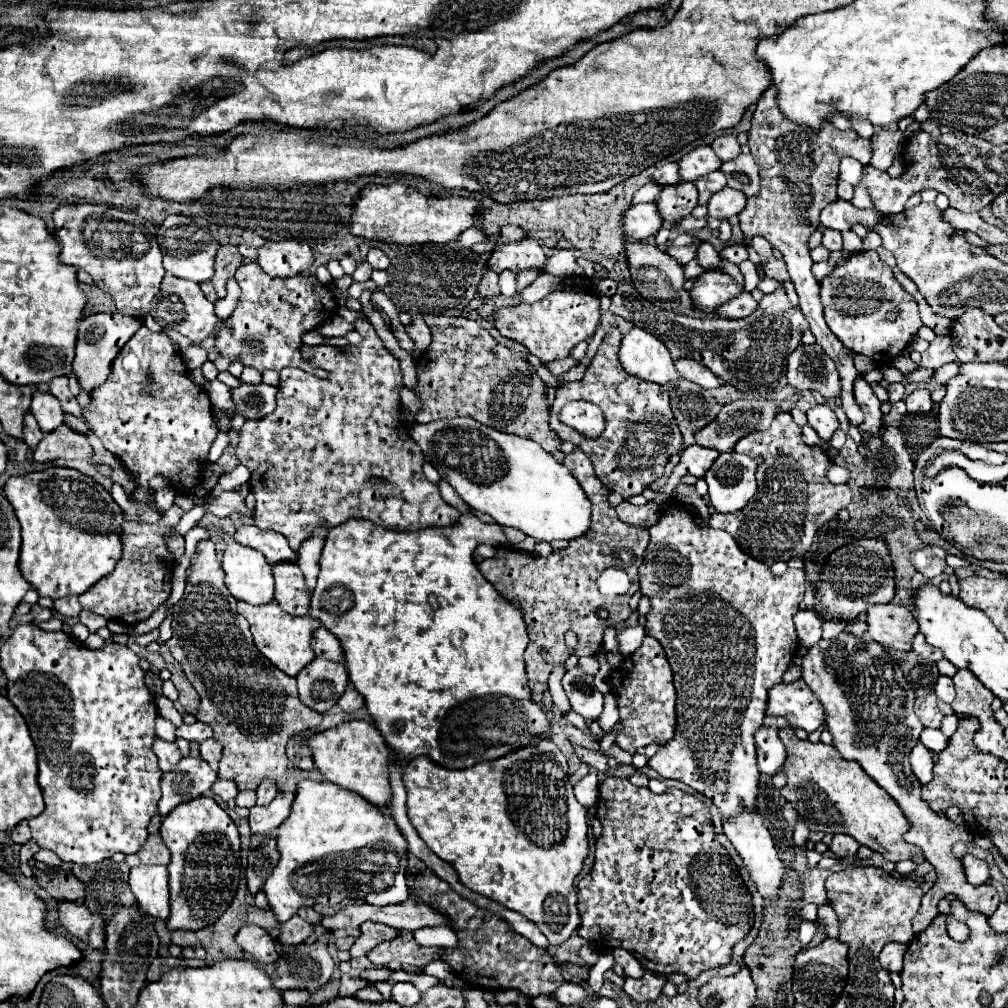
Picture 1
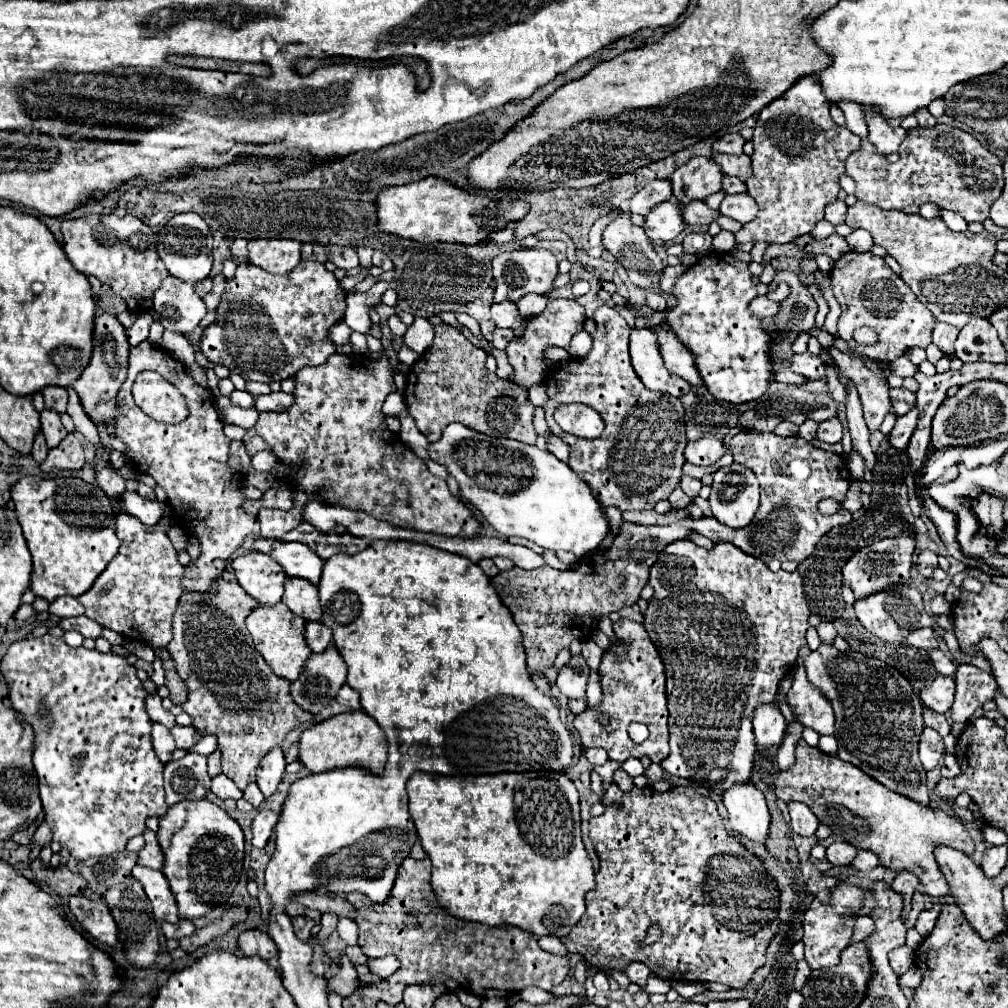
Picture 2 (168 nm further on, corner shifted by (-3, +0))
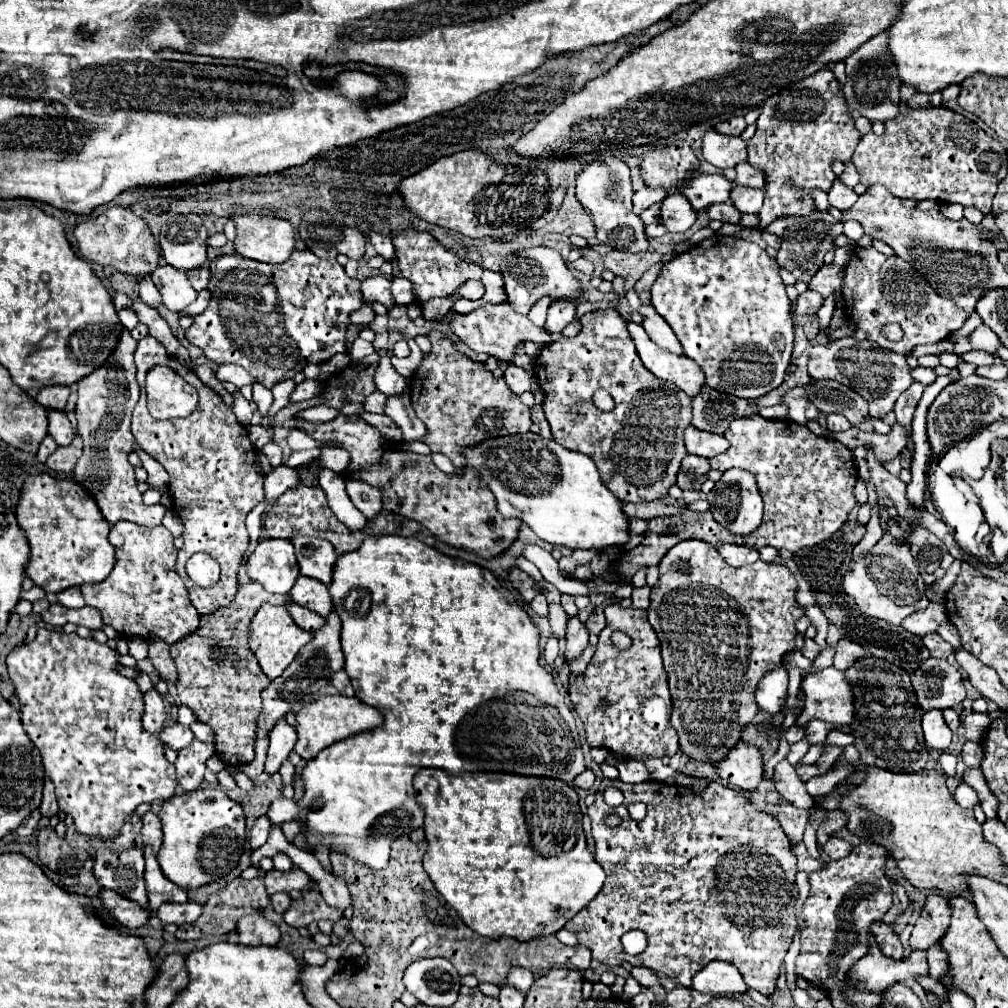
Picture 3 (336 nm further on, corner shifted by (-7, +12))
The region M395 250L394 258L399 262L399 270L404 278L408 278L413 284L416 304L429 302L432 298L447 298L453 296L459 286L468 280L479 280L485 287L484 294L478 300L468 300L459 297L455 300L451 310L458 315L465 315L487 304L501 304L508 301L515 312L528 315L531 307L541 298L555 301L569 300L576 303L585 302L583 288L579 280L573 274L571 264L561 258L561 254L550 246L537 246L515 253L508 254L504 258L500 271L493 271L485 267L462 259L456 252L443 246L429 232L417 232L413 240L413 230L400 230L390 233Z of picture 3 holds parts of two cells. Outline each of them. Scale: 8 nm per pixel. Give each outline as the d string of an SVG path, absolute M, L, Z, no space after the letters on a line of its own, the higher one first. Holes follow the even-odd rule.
M400 230L390 233L390 238L392 238L395 250L394 258L399 262L399 270L403 277L408 278L413 284L417 305L425 304L432 298L453 296L459 286L472 279L481 281L485 287L484 294L478 300L459 297L451 308L453 312L457 312L458 315L465 315L468 311L487 304L501 304L508 301L504 289L504 279L500 271L493 271L462 259L456 252L447 248L447 246L443 246L429 232L417 232L417 236L413 240L413 230Z
M537 246L516 251L504 258L500 274L502 274L504 279L504 289L508 296L508 304L514 308L515 312L528 315L531 307L544 297L551 299L551 303L563 300L576 303L586 301L583 298L583 288L581 288L579 280L573 274L571 264L568 264L561 257L561 254L552 246Z

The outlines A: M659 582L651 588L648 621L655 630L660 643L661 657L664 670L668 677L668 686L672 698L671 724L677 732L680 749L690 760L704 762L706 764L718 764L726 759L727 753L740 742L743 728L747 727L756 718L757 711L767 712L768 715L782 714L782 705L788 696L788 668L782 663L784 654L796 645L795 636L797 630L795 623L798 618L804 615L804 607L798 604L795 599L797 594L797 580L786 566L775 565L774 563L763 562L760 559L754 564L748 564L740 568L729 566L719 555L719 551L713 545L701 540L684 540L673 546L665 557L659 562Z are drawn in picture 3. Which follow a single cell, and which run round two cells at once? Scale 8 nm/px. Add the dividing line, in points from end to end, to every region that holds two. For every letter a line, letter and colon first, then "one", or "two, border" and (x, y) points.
A: two, border (782, 663), (771, 667), (756, 684), (754, 691), (755, 703), (760, 710)

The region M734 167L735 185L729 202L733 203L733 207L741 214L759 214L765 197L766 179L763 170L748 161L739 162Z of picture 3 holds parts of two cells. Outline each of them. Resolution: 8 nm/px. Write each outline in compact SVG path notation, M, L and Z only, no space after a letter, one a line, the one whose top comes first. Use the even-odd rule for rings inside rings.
M748 161L739 162L735 166L736 177L735 184L748 186L750 188L764 189L766 179L761 168L753 166Z
M734 185L730 193L730 203L741 214L756 215L761 211L765 197L764 189Z

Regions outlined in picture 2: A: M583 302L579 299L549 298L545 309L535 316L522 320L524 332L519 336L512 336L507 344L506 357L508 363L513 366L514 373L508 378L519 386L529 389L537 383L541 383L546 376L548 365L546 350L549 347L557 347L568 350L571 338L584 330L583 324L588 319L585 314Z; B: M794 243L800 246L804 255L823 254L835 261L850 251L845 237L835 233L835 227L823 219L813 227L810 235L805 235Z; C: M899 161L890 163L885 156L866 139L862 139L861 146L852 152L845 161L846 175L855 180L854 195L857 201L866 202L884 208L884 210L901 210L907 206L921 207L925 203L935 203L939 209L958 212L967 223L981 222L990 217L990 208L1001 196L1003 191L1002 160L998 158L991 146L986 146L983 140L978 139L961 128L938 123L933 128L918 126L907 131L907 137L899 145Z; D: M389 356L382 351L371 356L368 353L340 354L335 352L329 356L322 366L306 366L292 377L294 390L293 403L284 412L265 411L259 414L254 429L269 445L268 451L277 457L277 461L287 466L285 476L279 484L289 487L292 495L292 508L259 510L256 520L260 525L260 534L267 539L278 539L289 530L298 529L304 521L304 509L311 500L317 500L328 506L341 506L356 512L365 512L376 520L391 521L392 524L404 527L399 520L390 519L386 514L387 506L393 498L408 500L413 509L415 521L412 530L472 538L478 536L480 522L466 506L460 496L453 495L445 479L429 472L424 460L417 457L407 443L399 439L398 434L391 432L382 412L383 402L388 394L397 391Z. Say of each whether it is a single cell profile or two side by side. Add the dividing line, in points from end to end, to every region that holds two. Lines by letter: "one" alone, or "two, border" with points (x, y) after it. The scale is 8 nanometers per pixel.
A: one
B: two, border (834, 233), (820, 240), (812, 240), (809, 237), (810, 235)
C: one
D: one

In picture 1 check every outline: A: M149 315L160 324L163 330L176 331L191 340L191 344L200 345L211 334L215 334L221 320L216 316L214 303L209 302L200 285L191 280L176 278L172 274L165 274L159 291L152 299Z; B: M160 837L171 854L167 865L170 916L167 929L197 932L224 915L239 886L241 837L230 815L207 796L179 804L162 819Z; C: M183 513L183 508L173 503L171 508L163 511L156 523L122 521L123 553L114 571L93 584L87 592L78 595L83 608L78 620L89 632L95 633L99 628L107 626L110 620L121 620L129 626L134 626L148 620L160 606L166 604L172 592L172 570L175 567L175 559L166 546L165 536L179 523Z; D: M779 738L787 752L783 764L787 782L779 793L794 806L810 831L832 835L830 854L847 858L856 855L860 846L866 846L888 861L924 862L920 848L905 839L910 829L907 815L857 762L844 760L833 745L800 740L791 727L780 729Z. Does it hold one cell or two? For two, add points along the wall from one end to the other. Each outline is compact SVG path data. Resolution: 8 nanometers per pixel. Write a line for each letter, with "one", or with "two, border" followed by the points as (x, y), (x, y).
A: one
B: one
C: two, border (82, 609), (87, 609), (101, 615), (107, 621)
D: two, border (832, 836), (836, 833), (848, 834), (861, 845)

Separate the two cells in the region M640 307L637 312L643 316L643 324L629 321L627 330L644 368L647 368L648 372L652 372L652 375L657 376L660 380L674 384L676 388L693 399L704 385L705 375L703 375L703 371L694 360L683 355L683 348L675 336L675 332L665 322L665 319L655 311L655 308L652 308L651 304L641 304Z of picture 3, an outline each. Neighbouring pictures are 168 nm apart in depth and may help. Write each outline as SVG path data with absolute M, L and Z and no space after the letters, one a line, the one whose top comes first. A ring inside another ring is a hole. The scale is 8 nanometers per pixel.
M641 304L639 314L643 316L642 327L647 336L665 351L683 355L683 348L671 326L652 308L651 304Z
M629 321L627 330L644 368L666 383L672 383L692 399L699 394L705 375L691 358L657 346L640 324Z

